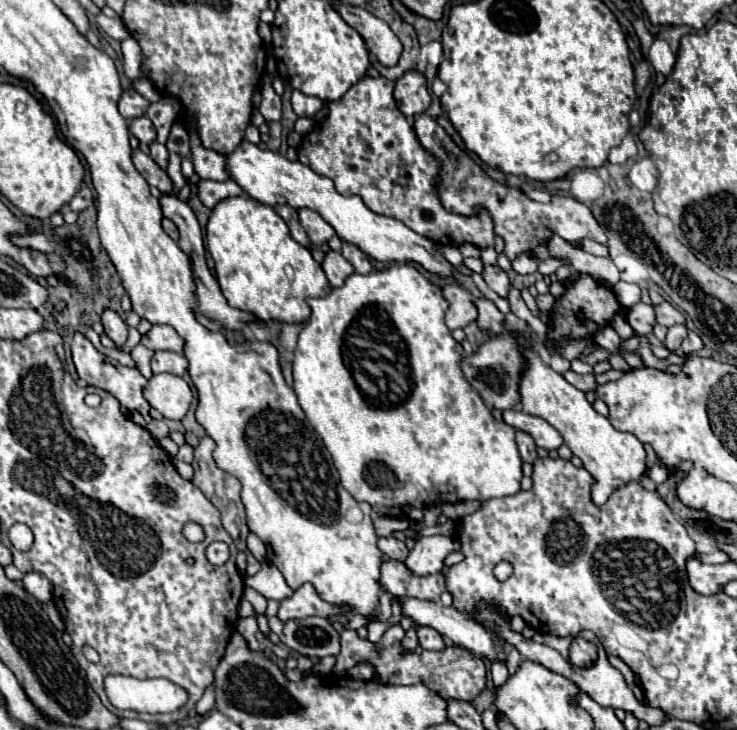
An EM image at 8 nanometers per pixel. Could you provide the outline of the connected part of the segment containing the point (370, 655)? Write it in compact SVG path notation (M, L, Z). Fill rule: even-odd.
M400 623L390 625L384 633L384 637L380 639L380 643L370 643L367 638L360 638L356 635L356 631L348 629L342 631L340 635L340 655L336 657L336 665L332 669L332 673L338 671L348 671L350 667L354 667L360 661L368 661L376 667L376 679L380 683L386 685L416 685L422 683L428 689L440 693L442 697L448 699L464 699L464 701L472 701L484 687L486 687L486 667L482 663L482 659L474 653L470 653L464 647L446 647L442 651L424 651L420 655L406 655L402 657L400 653L404 651L400 647L400 639L404 637L404 629Z

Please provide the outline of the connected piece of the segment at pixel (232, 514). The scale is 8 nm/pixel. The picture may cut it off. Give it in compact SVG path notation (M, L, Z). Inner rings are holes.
M204 435L204 437L200 439L200 445L194 449L194 461L192 461L194 477L192 477L192 481L194 481L194 485L206 495L206 499L220 511L220 519L222 519L224 529L226 529L228 535L234 539L236 547L238 547L240 551L244 551L244 549L246 549L246 535L248 535L250 531L248 531L246 525L238 525L238 523L244 523L244 507L242 507L242 503L240 503L240 487L242 487L242 485L240 485L240 481L238 481L236 477L228 475L226 471L222 471L222 469L216 465L216 461L214 461L214 457L212 457L214 447L216 447L216 443L214 443L208 435Z

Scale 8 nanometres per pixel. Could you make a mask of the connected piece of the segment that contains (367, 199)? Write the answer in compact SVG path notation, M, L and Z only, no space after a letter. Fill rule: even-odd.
M362 77L354 87L346 91L342 99L328 103L330 109L328 117L316 129L304 135L302 145L298 147L298 161L308 165L314 173L332 179L338 193L358 195L374 213L394 217L412 231L416 231L418 235L424 235L438 245L458 247L462 243L472 243L480 249L494 247L494 223L486 209L474 213L472 217L464 217L450 213L442 207L442 201L438 197L438 183L442 171L440 161L420 145L406 115L402 115L402 111L398 109L392 91L394 91L394 81L388 81L384 77L376 79Z

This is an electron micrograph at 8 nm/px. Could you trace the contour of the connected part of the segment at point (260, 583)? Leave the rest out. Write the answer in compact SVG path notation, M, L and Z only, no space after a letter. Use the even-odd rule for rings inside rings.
M262 563L262 569L254 577L244 577L244 583L258 593L262 593L266 599L276 599L282 601L290 597L294 591L286 585L284 575L272 565L272 563Z

